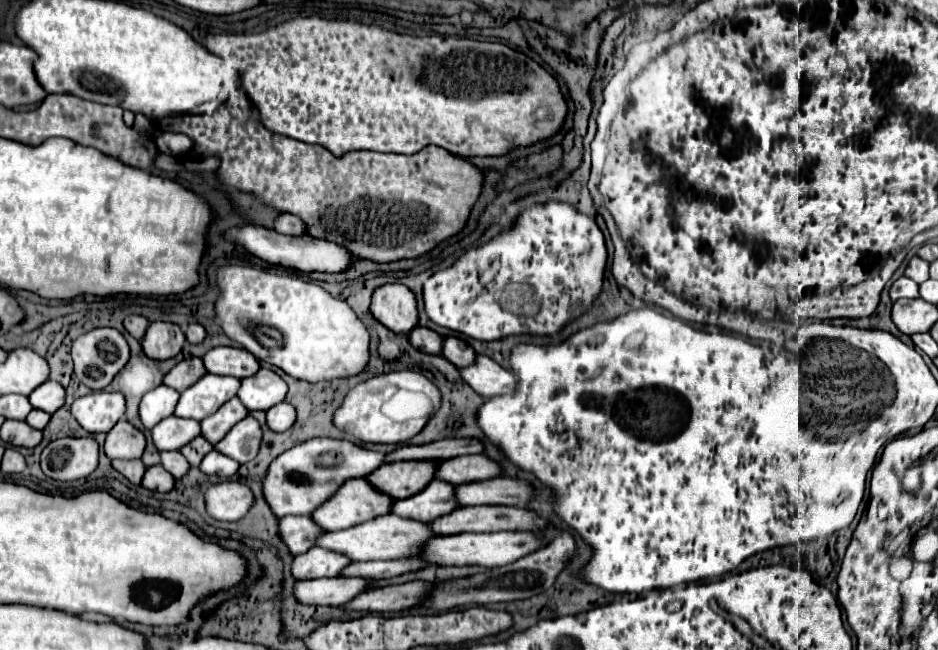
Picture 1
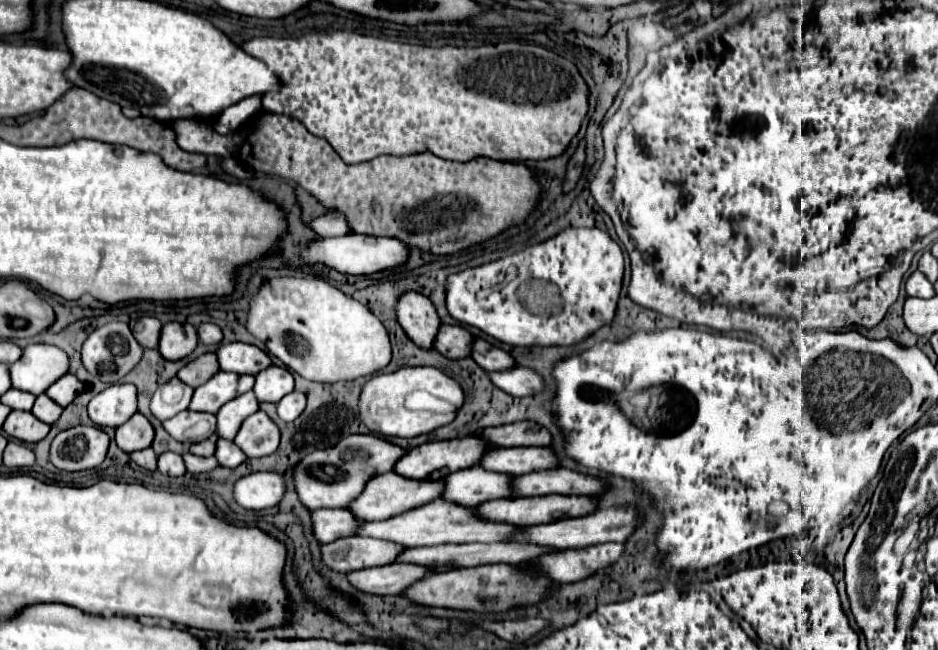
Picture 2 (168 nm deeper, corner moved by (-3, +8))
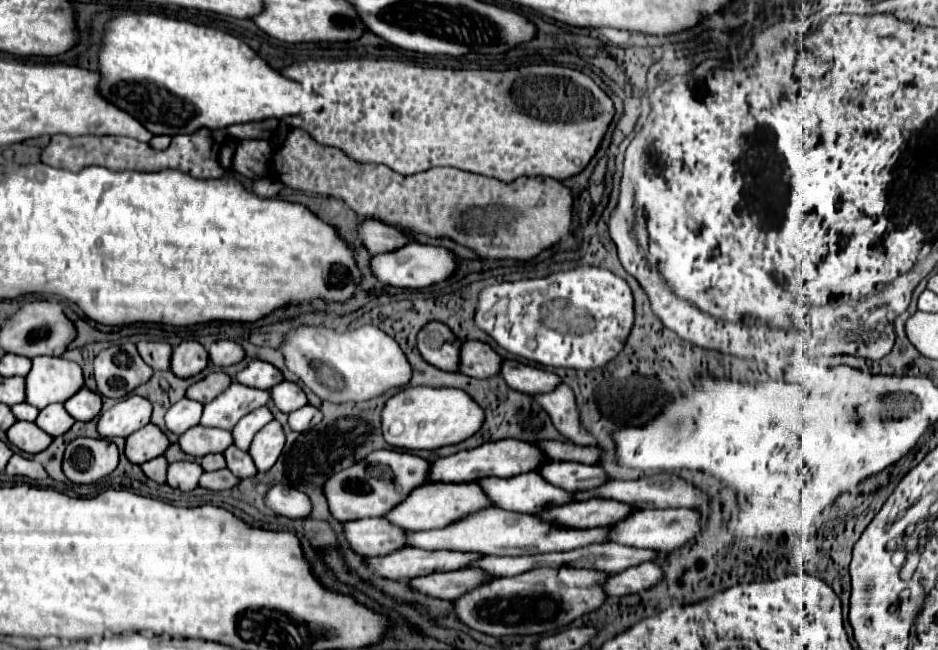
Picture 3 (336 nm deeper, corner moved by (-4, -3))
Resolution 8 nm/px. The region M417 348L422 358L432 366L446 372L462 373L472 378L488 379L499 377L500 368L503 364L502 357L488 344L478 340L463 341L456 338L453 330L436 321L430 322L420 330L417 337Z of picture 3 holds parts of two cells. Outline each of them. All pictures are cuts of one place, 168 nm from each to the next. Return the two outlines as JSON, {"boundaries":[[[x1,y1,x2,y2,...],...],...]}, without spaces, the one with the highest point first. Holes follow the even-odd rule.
{"boundaries":[[[430,322,417,337,417,348,426,362,446,372,460,373,463,340,441,322]],[[478,340,463,341,460,373,465,376,478,379,499,377,502,364,502,357,488,344]]]}

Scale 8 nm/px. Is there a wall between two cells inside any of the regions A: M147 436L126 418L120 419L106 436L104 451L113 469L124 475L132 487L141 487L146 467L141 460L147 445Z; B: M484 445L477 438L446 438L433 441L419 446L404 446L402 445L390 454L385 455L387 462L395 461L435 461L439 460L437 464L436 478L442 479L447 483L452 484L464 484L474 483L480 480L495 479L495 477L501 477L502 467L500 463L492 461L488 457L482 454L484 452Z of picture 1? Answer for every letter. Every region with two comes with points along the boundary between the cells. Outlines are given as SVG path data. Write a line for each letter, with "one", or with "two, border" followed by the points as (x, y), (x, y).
A: two, border (140, 459), (118, 458), (111, 460)
B: two, border (481, 454), (461, 454), (439, 462)

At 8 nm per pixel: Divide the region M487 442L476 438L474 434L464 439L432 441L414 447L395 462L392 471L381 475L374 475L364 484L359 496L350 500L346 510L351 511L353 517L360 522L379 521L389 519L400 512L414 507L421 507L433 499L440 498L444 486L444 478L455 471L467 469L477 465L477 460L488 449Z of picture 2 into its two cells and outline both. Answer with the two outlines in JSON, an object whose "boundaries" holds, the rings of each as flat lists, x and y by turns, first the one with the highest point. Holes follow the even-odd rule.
{"boundaries":[[[474,434,464,437,464,439,453,439,444,441,432,441,423,443,414,447,395,462,392,471,397,475,407,479,416,479,418,481,438,481,444,480,447,475,467,469,477,465,477,460,483,456,484,450,488,449,487,442,476,438]],[[393,471,374,475,364,484,363,491,359,496,350,500,346,505,346,510,351,511,353,517,360,522,379,521,389,519,400,512,408,511,414,507,421,507,425,503,429,503,433,499,440,498,444,480,438,481,418,481,416,479,407,479,397,475]]]}

